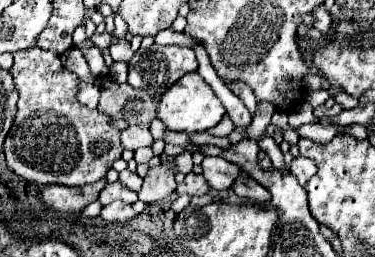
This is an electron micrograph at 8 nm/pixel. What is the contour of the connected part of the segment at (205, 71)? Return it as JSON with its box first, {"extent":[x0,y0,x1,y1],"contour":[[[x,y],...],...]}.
{"extent":[194,45,252,145],"contour":[[[196,45],[194,47],[194,51],[196,51],[196,57],[198,57],[198,63],[200,63],[200,69],[198,69],[198,73],[210,83],[210,87],[212,87],[212,91],[218,95],[218,99],[226,105],[226,113],[228,113],[228,117],[234,121],[234,125],[236,125],[236,129],[228,135],[228,141],[234,145],[234,143],[238,143],[238,141],[242,141],[242,139],[248,139],[248,135],[246,135],[246,129],[248,129],[248,125],[250,125],[250,121],[252,121],[252,115],[250,115],[250,111],[244,107],[244,103],[222,83],[222,79],[218,77],[218,73],[210,67],[210,61],[208,61],[208,53],[206,53],[206,49],[202,47],[202,45]]]}

